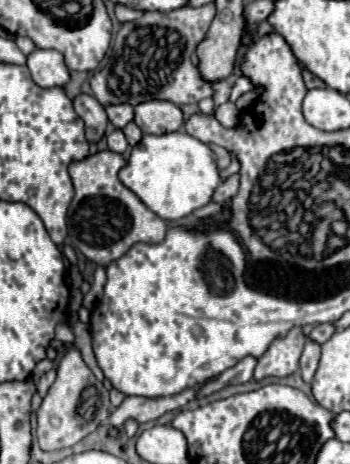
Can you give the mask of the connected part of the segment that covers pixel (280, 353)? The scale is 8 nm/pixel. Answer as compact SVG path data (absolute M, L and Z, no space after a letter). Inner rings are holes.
M298 326L292 328L286 336L276 338L268 346L268 352L264 352L264 356L258 358L254 380L262 380L266 376L284 378L296 372L304 344L306 344L306 336Z

